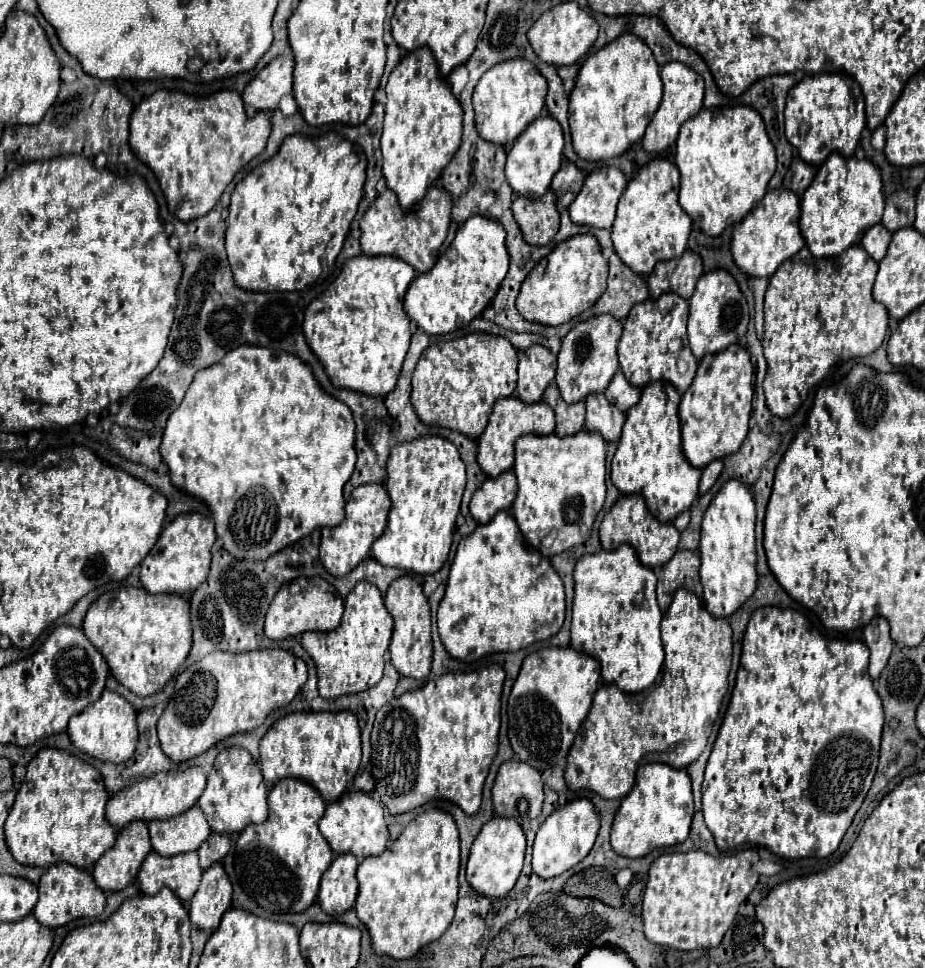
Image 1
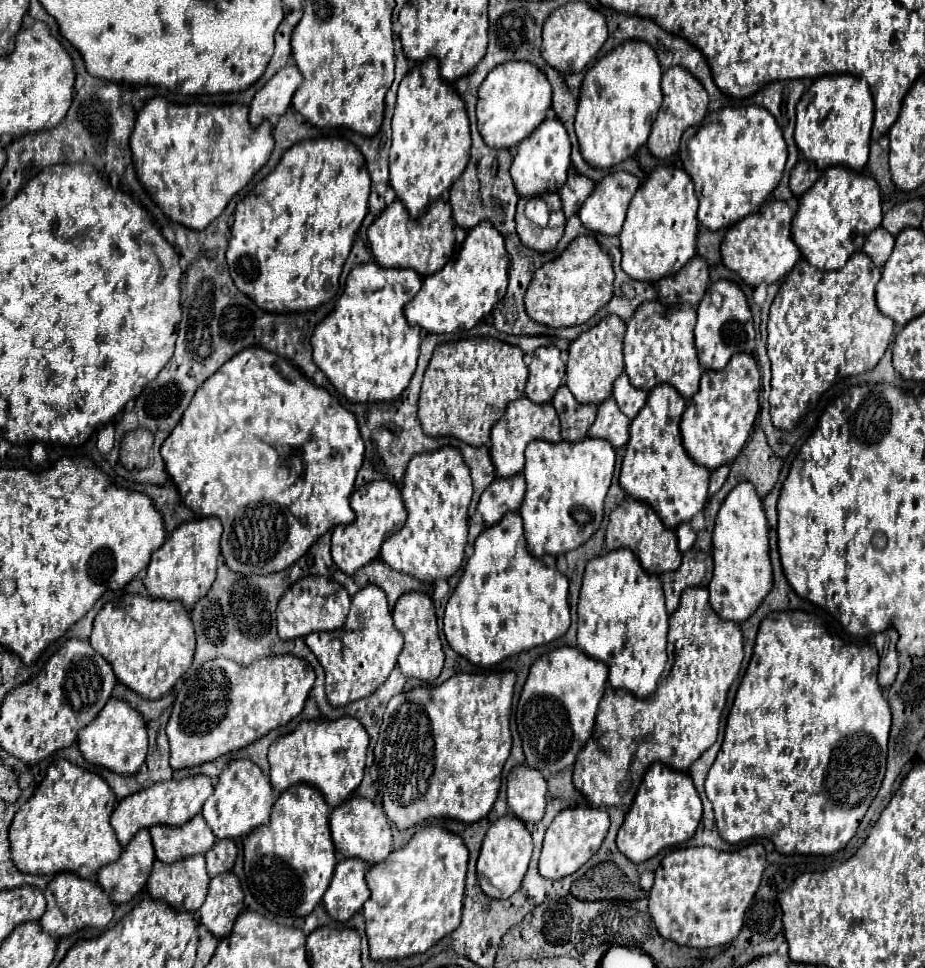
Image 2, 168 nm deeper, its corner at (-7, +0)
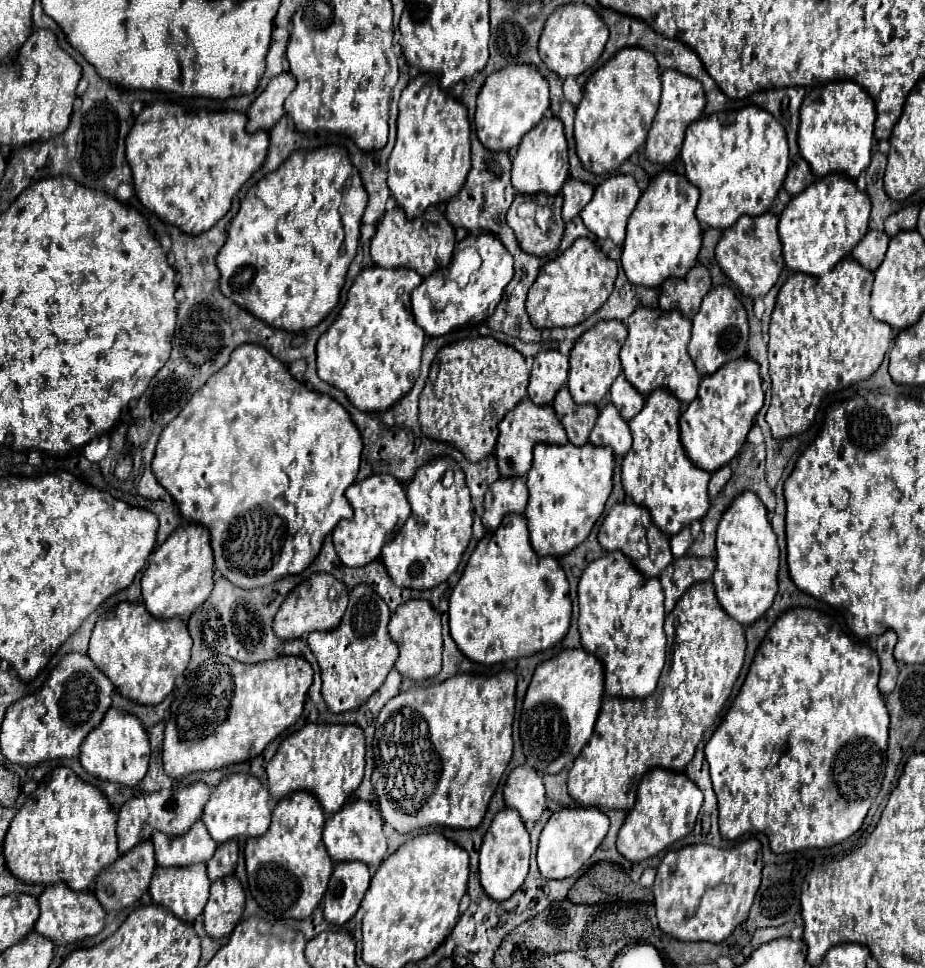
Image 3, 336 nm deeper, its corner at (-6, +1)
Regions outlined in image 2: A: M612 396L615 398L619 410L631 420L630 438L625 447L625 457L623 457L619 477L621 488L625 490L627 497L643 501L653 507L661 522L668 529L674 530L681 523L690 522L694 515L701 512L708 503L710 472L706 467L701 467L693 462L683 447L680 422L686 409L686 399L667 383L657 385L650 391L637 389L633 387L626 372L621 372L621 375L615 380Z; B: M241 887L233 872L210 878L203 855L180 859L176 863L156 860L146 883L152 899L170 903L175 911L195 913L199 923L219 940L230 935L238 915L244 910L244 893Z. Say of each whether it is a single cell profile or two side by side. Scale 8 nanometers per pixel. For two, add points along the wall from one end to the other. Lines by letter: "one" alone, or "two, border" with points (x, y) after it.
A: two, border (648, 391), (646, 401), (632, 420)
B: two, border (210, 878), (206, 897), (196, 914)

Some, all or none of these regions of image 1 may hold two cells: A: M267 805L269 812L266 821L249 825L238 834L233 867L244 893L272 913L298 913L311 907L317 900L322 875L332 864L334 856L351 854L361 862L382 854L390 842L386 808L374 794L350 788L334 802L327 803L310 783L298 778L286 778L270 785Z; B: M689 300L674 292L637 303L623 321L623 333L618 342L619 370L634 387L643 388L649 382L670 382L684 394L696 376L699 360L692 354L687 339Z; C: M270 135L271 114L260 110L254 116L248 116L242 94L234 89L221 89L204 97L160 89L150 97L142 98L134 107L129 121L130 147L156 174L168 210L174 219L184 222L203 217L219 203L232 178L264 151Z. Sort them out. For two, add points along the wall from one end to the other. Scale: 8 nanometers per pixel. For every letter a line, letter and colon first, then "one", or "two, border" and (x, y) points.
A: two, border (327, 803), (319, 819), (318, 827), (334, 855)
B: one
C: one

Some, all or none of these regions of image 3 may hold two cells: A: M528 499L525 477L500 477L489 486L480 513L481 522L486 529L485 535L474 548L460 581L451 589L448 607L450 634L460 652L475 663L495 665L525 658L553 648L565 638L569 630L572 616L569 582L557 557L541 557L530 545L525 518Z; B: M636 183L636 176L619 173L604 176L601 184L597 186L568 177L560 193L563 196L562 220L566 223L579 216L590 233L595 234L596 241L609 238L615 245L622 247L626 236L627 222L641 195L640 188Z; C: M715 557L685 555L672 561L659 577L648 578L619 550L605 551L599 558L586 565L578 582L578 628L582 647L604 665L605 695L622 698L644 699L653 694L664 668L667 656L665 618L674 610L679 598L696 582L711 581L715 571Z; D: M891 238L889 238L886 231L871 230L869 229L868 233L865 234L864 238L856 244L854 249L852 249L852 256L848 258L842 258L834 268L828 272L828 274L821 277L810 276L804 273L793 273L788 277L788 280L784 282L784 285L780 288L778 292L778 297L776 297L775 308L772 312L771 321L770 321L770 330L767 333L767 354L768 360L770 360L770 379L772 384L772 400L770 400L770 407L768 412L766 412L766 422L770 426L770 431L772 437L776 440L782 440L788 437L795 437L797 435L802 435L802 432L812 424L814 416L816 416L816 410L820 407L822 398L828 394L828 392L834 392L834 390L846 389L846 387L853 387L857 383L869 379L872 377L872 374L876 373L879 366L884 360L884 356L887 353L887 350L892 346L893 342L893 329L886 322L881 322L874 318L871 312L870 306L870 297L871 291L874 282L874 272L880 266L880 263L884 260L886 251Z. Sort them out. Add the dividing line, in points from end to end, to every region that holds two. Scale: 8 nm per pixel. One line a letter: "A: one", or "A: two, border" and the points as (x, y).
A: two, border (524, 515), (522, 513), (508, 513), (494, 529), (486, 531)
B: two, border (596, 186), (589, 200), (579, 211), (579, 215)
C: two, border (659, 577), (664, 596), (664, 612), (666, 614)
D: two, border (852, 257), (863, 265), (873, 273)

